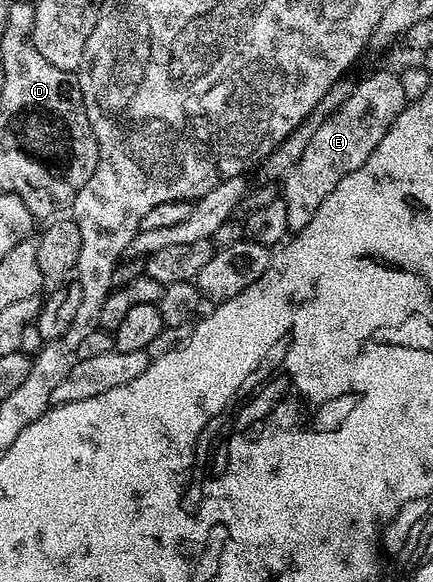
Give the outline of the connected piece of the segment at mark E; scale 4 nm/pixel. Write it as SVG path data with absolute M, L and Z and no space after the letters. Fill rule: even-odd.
M381 70L370 78L365 78L354 85L351 96L311 136L303 156L285 173L283 179L283 197L287 204L287 224L290 231L296 232L311 224L311 216L319 212L319 204L335 192L339 180L355 172L365 163L367 156L375 152L379 140L391 128L391 124L400 116L407 105L403 84L396 73L388 74Z

